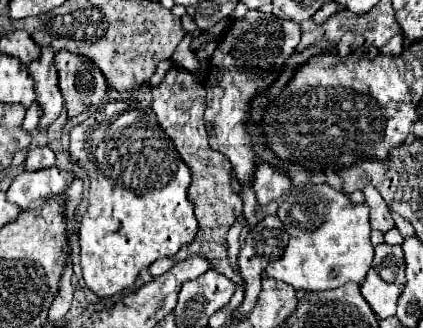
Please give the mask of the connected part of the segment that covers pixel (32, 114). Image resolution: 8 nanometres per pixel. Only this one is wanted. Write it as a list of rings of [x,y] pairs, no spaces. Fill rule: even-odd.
[[[34,103],[28,111],[26,111],[26,117],[24,117],[24,123],[22,123],[22,129],[24,131],[34,131],[36,129],[36,125],[38,125],[38,103]]]

